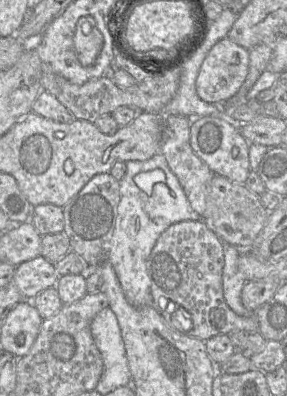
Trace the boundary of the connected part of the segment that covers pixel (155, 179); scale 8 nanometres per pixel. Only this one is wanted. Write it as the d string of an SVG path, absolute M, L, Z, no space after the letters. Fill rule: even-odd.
M161 151L146 161L127 161L126 167L126 173L120 180L120 202L108 261L117 274L127 300L136 307L153 306L147 261L158 238L174 223L203 218L192 208Z

